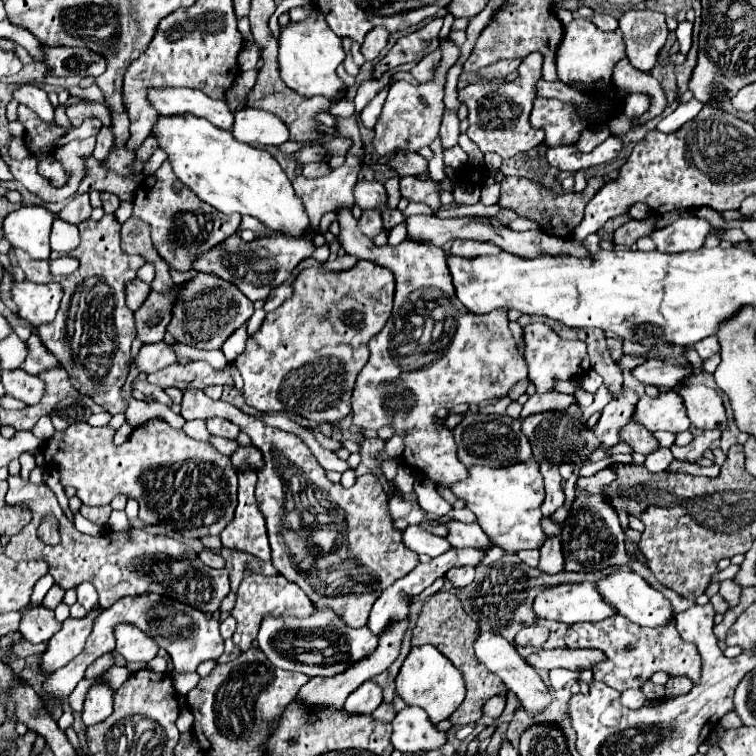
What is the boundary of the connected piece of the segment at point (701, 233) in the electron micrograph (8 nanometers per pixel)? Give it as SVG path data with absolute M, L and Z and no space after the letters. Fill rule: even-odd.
M680 217L678 221L656 229L650 239L654 241L656 249L662 253L682 253L682 251L696 251L702 247L706 235L710 231L710 223L700 217Z

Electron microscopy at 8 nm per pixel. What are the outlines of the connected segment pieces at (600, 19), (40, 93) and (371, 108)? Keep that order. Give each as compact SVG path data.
M594 13L592 21L596 27L602 27L604 31L612 31L618 27L618 19L614 19L610 13Z
M22 85L22 87L14 89L12 93L18 103L24 103L26 107L30 107L40 119L44 119L46 123L54 123L54 107L42 87Z
M386 89L380 91L380 93L378 93L378 95L376 95L376 97L374 97L374 99L360 111L360 119L362 119L362 123L364 123L368 129L374 127L378 115L380 115L380 111L382 111L384 99L386 99Z

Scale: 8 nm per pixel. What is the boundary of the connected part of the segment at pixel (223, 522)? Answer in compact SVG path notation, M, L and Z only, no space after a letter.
M150 419L136 427L132 435L122 443L114 445L114 429L110 425L92 427L86 423L74 423L64 431L54 431L54 435L44 441L44 463L60 473L60 485L76 487L78 497L84 505L108 505L112 497L126 495L136 499L140 505L138 519L146 525L162 525L182 537L198 539L204 535L220 535L222 529L232 521L236 509L236 471L228 455L216 451L210 443L196 441L188 437L182 429L170 427L162 419Z

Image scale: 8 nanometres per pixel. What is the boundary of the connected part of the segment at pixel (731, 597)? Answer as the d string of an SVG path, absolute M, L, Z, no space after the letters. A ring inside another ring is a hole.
M726 579L720 585L720 595L730 603L730 607L736 607L740 602L741 587L734 583L734 579Z

